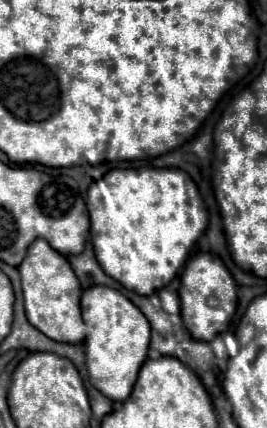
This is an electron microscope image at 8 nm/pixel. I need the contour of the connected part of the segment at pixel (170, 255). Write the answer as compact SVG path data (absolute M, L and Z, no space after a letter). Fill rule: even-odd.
M112 169L90 185L86 207L100 267L138 295L156 293L181 273L208 223L196 183L180 169Z

